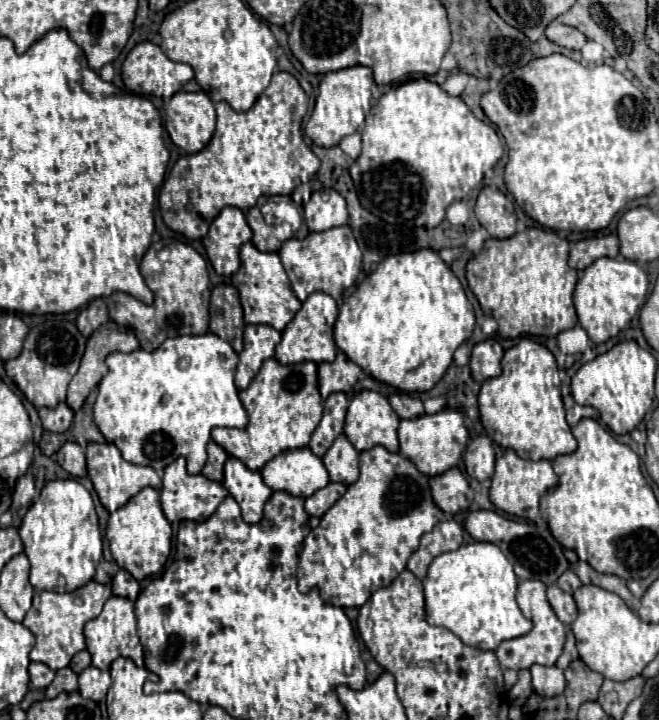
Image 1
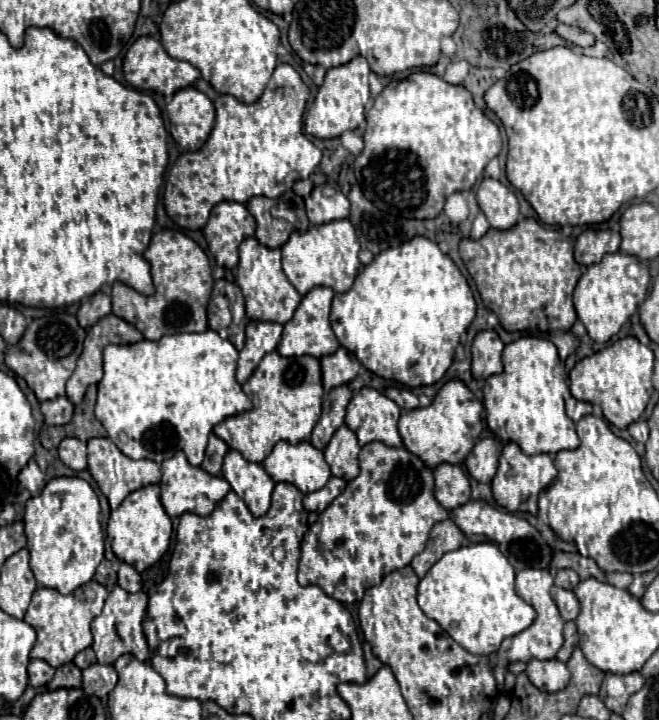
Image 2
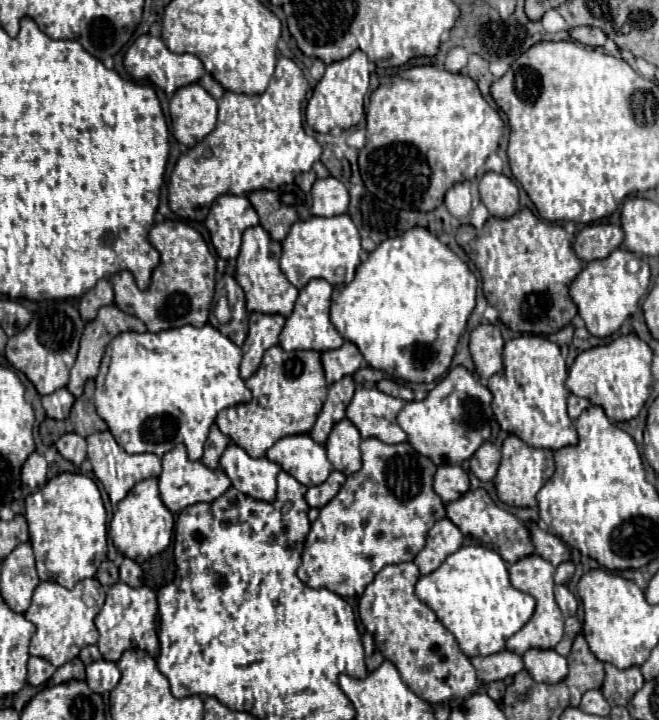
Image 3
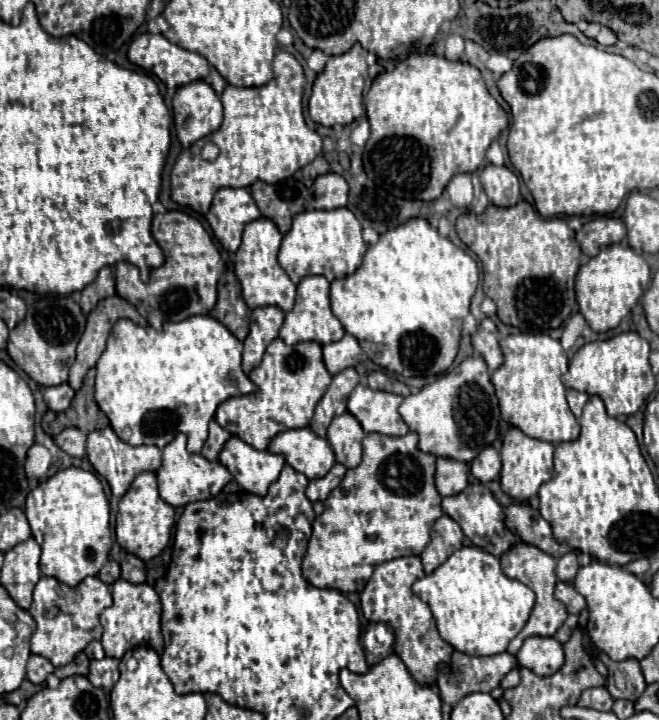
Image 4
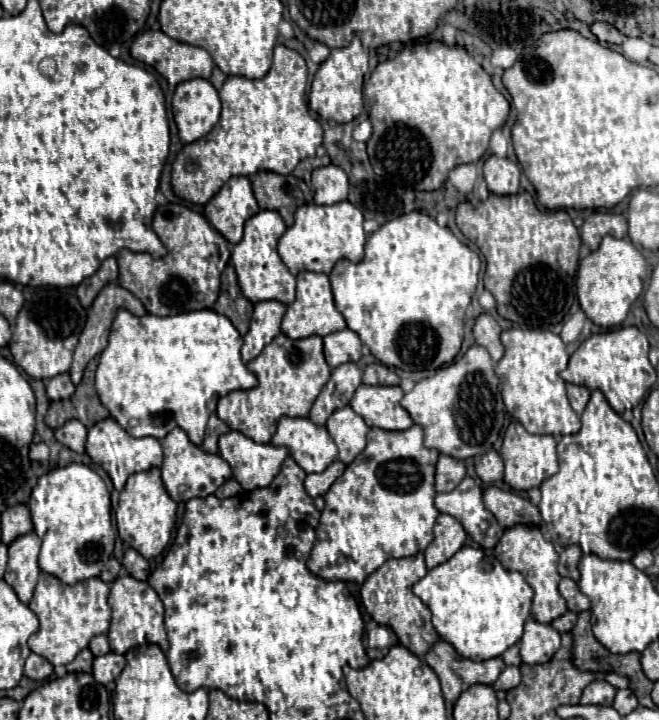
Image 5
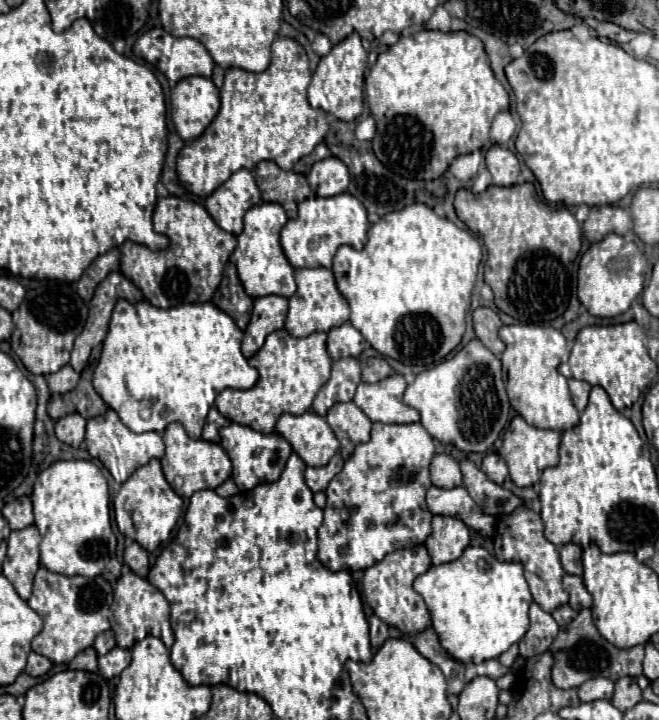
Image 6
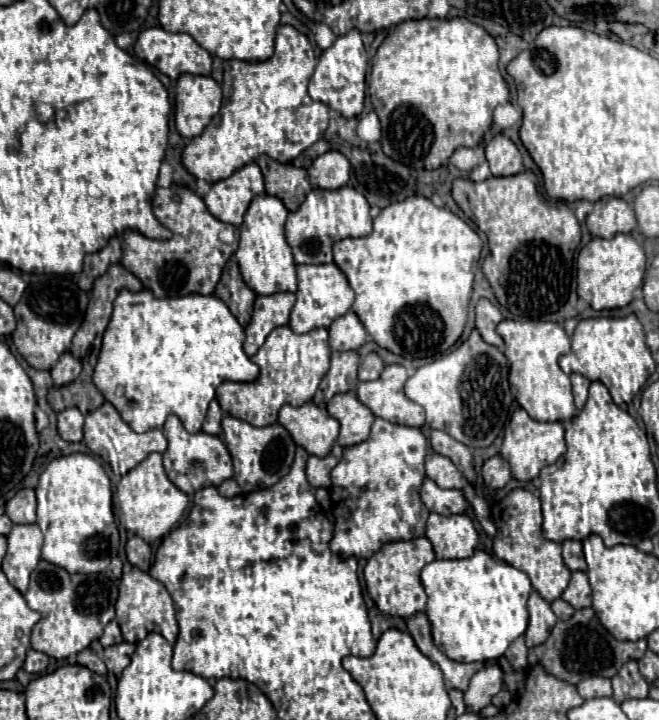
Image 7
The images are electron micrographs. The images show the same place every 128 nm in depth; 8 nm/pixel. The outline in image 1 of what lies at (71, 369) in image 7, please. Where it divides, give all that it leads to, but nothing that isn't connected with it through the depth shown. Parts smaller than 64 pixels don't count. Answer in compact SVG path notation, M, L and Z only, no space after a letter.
M60 402L56 408L40 408L38 410L42 426L50 432L66 432L72 422L72 410L66 402Z

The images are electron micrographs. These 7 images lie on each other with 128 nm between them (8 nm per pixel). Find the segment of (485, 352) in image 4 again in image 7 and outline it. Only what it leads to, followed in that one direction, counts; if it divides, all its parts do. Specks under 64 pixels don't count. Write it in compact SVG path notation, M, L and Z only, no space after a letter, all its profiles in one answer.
M480 298L478 306L476 306L476 328L480 330L482 338L492 344L492 346L498 346L500 350L504 348L504 340L498 336L496 332L496 326L500 324L502 320L502 314L500 310L486 298Z

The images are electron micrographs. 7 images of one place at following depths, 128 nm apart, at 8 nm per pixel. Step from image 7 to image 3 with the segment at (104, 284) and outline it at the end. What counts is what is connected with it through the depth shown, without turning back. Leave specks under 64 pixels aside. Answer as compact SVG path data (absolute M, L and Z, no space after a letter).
M116 304L100 308L98 316L86 324L80 340L78 360L70 370L70 382L66 386L74 396L80 396L84 392L84 382L88 378L96 378L106 344L126 330L146 332L146 326L142 326L140 318L122 312Z

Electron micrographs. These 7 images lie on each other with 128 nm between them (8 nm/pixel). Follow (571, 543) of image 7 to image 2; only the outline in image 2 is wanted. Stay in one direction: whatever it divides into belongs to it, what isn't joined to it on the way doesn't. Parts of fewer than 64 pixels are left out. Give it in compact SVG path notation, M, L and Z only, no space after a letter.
M570 568L556 572L556 578L554 578L554 584L560 586L560 588L566 588L566 590L574 590L578 582L580 582L578 574L574 570L570 570Z

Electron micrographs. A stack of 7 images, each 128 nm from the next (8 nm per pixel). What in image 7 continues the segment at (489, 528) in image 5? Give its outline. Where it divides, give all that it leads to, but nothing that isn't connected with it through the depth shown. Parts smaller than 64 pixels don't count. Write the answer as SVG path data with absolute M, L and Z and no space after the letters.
M426 478L420 488L420 498L426 504L430 512L440 512L440 514L460 514L466 512L468 502L460 490L444 490L438 488L436 482Z

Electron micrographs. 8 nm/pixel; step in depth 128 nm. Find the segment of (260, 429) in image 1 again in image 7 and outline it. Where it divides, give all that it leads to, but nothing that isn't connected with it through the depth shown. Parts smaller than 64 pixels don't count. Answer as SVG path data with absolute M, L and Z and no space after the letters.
M278 326L268 334L268 346L264 342L264 346L254 354L254 362L260 366L260 376L254 382L222 382L216 388L216 398L222 406L222 410L230 416L236 416L252 426L268 426L274 424L278 418L278 410L284 404L292 404L292 406L300 406L308 400L312 400L312 396L316 394L316 388L320 384L320 380L324 378L324 374L328 372L330 366L330 346L328 346L328 330L326 328L314 328L306 334L296 334L290 330L290 326Z

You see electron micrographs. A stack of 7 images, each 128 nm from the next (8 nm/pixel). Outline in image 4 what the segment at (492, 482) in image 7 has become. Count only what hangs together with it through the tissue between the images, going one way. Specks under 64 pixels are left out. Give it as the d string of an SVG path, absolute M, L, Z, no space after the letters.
M492 446L484 448L484 452L480 452L480 456L476 456L476 460L472 460L472 474L480 482L498 480L500 468L502 468L500 452L496 448L492 448Z

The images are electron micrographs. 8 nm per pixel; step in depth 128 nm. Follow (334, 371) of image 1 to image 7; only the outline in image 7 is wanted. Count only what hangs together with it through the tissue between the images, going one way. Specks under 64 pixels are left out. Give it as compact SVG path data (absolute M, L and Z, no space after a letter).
M352 310L336 318L330 324L328 332L330 332L328 344L332 350L358 350L368 340L364 324Z

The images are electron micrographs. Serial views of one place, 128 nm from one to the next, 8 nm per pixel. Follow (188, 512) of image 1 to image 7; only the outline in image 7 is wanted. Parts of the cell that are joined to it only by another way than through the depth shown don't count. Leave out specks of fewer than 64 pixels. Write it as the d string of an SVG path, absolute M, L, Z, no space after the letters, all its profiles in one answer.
M168 416L164 424L164 436L168 438L168 448L164 452L164 470L168 478L188 496L192 496L196 490L206 486L220 486L224 480L232 478L232 458L228 454L228 448L218 436L196 432L190 434L178 416Z

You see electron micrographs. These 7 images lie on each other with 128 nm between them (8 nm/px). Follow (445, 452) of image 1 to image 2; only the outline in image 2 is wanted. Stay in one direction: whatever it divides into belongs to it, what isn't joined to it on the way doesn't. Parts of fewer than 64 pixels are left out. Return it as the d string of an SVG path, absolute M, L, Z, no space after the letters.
M454 378L440 388L430 406L402 412L398 430L406 448L412 454L420 456L420 460L424 460L428 468L436 468L444 462L462 464L476 444L472 432L482 432L482 414L484 402L478 400L476 394L462 380Z

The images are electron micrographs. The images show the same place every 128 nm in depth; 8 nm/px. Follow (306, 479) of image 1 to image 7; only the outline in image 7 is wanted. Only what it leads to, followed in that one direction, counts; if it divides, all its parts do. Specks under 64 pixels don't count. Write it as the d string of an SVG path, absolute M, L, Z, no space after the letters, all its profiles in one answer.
M312 400L302 406L282 406L278 422L288 428L294 442L314 456L326 456L338 438L338 420Z

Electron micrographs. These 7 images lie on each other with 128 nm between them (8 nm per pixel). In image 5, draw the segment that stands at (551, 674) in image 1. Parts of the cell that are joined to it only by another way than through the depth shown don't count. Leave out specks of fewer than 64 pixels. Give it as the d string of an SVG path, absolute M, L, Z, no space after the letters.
M530 616L520 638L522 662L544 664L554 656L556 648L560 648L560 634L552 628L552 624L542 624Z

